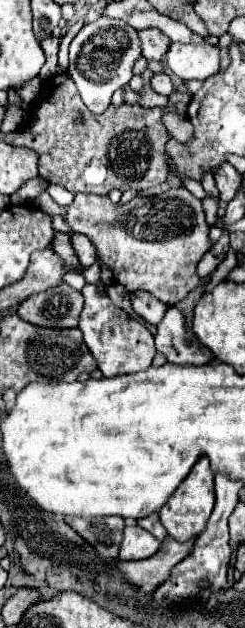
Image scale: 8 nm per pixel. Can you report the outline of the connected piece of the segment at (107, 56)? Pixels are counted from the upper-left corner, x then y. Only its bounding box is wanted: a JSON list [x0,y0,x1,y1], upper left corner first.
[68,16,142,114]

